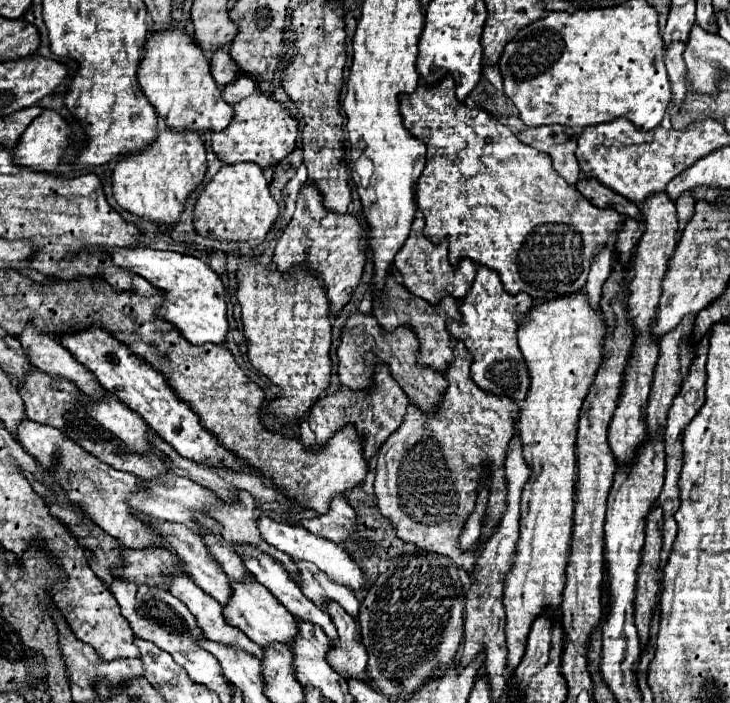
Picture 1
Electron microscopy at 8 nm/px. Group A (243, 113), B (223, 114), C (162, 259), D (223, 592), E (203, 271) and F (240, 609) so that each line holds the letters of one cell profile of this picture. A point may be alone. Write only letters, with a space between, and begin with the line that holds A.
A
B
C E
D
F

